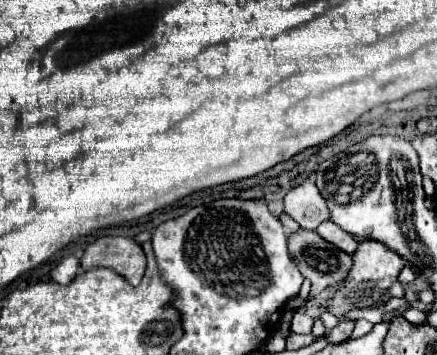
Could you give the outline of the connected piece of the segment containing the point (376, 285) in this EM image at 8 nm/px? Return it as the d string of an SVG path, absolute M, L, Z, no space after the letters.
M375 240L359 242L359 246L353 254L353 266L351 266L351 270L347 274L347 280L345 280L345 288L337 290L335 296L325 304L327 312L341 318L349 310L373 308L377 302L385 300L385 292L397 282L397 276L399 276L403 266L405 266L403 258L399 258L393 250L387 250L381 242L375 242Z

